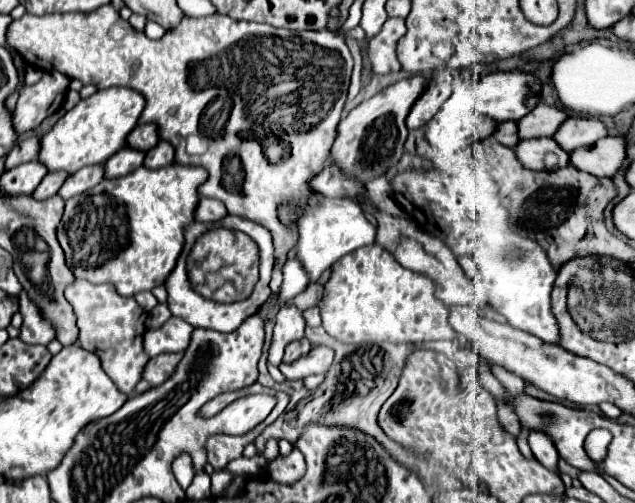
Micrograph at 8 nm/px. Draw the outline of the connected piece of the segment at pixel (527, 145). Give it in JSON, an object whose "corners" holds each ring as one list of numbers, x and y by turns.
{"corners":[[530,138,530,140,520,140,516,146,514,146,514,152,516,152,516,158,518,162,526,168,526,170,534,170,534,172,540,172,544,170,542,166,542,158,546,152,552,152,558,156,558,162,556,162,556,168,564,168,568,166,568,154,556,146,556,142,552,138]]}

